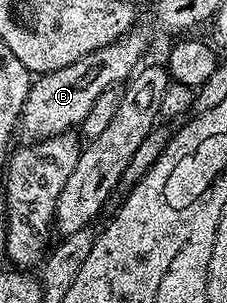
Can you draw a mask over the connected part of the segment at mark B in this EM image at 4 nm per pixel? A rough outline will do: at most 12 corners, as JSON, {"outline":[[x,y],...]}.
{"outline":[[132,29],[38,76],[19,114],[24,140],[78,128],[105,89],[135,74]]}

